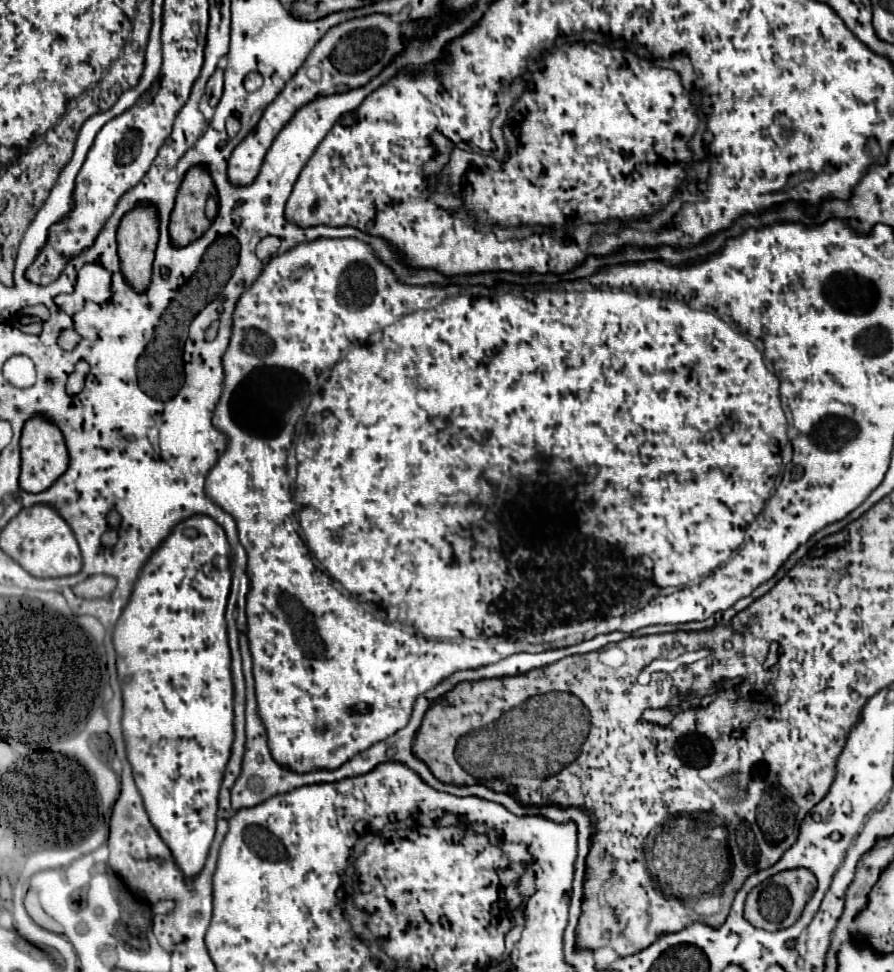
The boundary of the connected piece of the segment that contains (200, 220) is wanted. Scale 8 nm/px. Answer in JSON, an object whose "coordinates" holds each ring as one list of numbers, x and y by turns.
{"coordinates":[[195,166,183,178,169,222,173,246,187,246,201,238,211,222,205,218,205,202,215,196,215,186,205,168]]}

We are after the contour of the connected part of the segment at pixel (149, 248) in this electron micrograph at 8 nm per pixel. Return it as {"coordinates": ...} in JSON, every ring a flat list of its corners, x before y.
{"coordinates":[[137,206,129,214,123,216,119,228,117,228,117,250,119,250,119,262,121,262,121,274,127,280,127,284,135,292,145,292,151,282,151,266,155,258,155,246,159,238,159,220,157,212,151,206]]}

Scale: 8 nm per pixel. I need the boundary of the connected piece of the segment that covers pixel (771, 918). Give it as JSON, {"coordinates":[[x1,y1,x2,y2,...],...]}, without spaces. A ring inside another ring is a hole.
{"coordinates":[[791,868,791,870,783,870,777,872,775,876,767,878,765,882,757,884,745,900,745,910,743,916,747,922,751,922,755,928,763,928,763,930,781,930,781,928,789,928,793,922,797,922,797,918,803,912,803,906,807,904,809,896,815,892,817,888,817,878,811,870,807,868]]}

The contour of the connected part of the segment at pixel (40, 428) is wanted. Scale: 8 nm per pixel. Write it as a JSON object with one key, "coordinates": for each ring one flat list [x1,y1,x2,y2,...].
{"coordinates":[[35,416,25,422,21,434,21,474,19,474,19,488,31,494,45,492,61,474,65,474,69,466,69,452,65,448,65,440,61,430,51,424,49,420]]}

